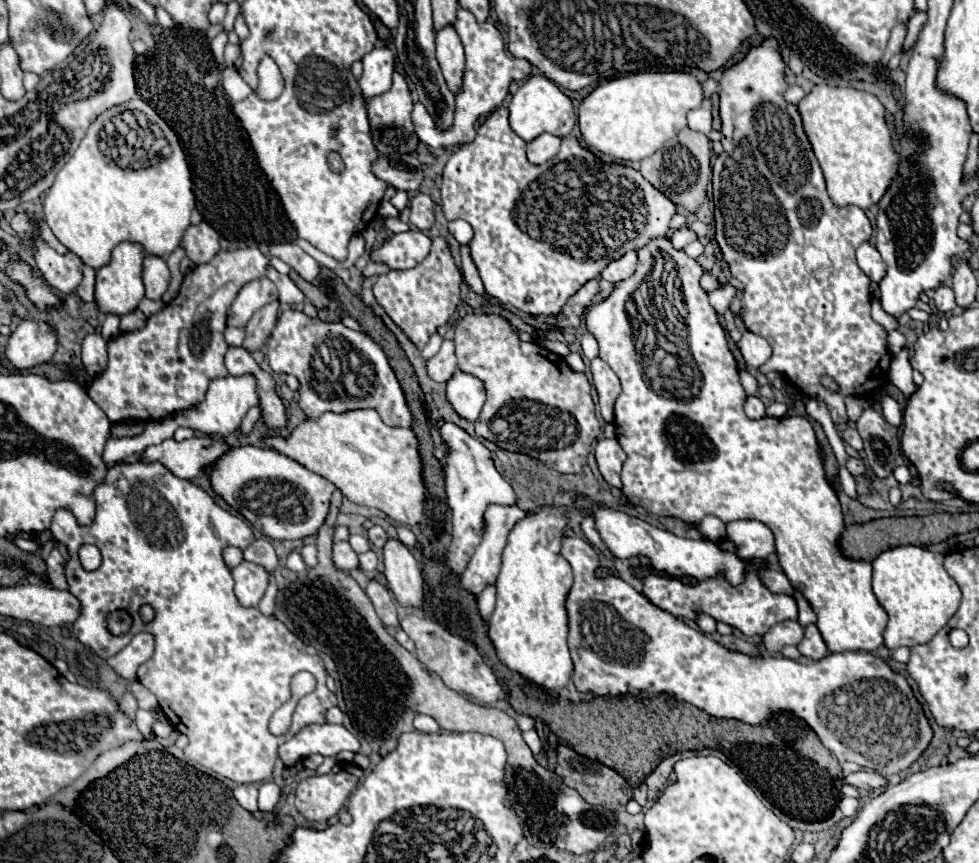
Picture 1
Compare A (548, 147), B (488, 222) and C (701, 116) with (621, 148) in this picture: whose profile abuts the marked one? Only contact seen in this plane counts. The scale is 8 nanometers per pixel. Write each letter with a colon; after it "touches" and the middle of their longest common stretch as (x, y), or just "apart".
A: apart
B: touches (623, 162)
C: touches (689, 111)

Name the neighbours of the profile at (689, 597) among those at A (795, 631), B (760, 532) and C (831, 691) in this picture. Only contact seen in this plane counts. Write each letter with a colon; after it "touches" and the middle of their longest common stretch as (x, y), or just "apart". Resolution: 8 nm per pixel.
A: touches (777, 623)
B: touches (755, 559)
C: touches (665, 610)

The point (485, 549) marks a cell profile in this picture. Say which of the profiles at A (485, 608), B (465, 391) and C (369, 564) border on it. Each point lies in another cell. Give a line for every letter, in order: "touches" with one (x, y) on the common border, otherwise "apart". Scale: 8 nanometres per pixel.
A: touches (485, 587)
B: apart
C: apart

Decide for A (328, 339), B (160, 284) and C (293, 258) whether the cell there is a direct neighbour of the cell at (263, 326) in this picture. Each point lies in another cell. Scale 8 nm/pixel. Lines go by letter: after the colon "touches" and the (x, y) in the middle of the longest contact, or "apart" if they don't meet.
A: touches (274, 327)
B: apart
C: apart

